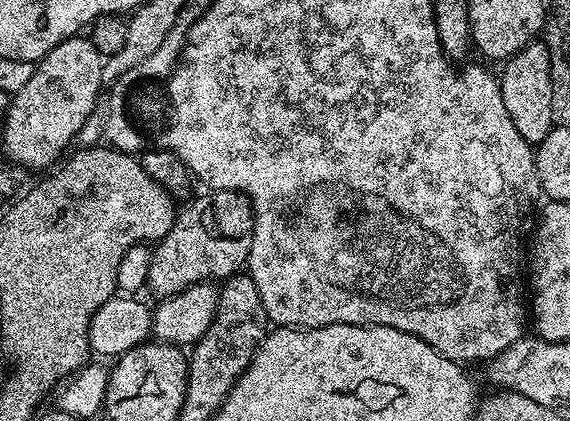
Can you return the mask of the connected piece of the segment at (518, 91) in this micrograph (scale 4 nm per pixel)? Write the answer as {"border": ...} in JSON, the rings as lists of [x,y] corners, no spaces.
{"border":[[[541,41],[528,43],[519,53],[515,53],[510,59],[504,60],[502,71],[499,71],[499,82],[503,93],[503,105],[507,105],[507,113],[511,116],[511,121],[515,129],[519,129],[519,134],[523,136],[523,141],[531,144],[539,144],[547,133],[551,133],[554,126],[552,121],[551,105],[551,59],[549,48]]]}

